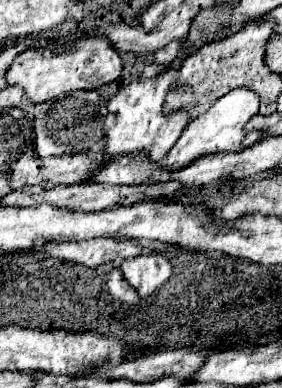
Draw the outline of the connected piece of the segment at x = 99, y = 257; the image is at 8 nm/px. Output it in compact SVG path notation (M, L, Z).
M102 237L102 239L88 239L88 241L52 243L52 245L44 245L44 249L40 251L56 259L82 263L86 267L98 267L102 263L114 263L114 261L120 263L124 259L150 253L152 249L146 249L138 241L118 241L118 239Z

